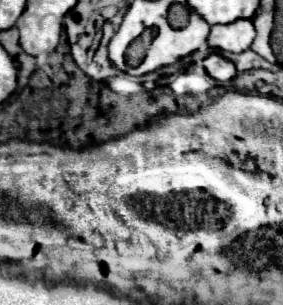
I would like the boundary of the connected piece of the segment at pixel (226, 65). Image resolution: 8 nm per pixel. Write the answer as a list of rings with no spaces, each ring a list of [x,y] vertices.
[[[216,52],[208,54],[208,56],[204,58],[202,66],[206,68],[206,72],[208,72],[214,80],[220,80],[220,82],[228,82],[228,80],[232,80],[232,78],[236,76],[236,66],[234,66],[230,60],[226,60],[224,56],[216,54]]]

